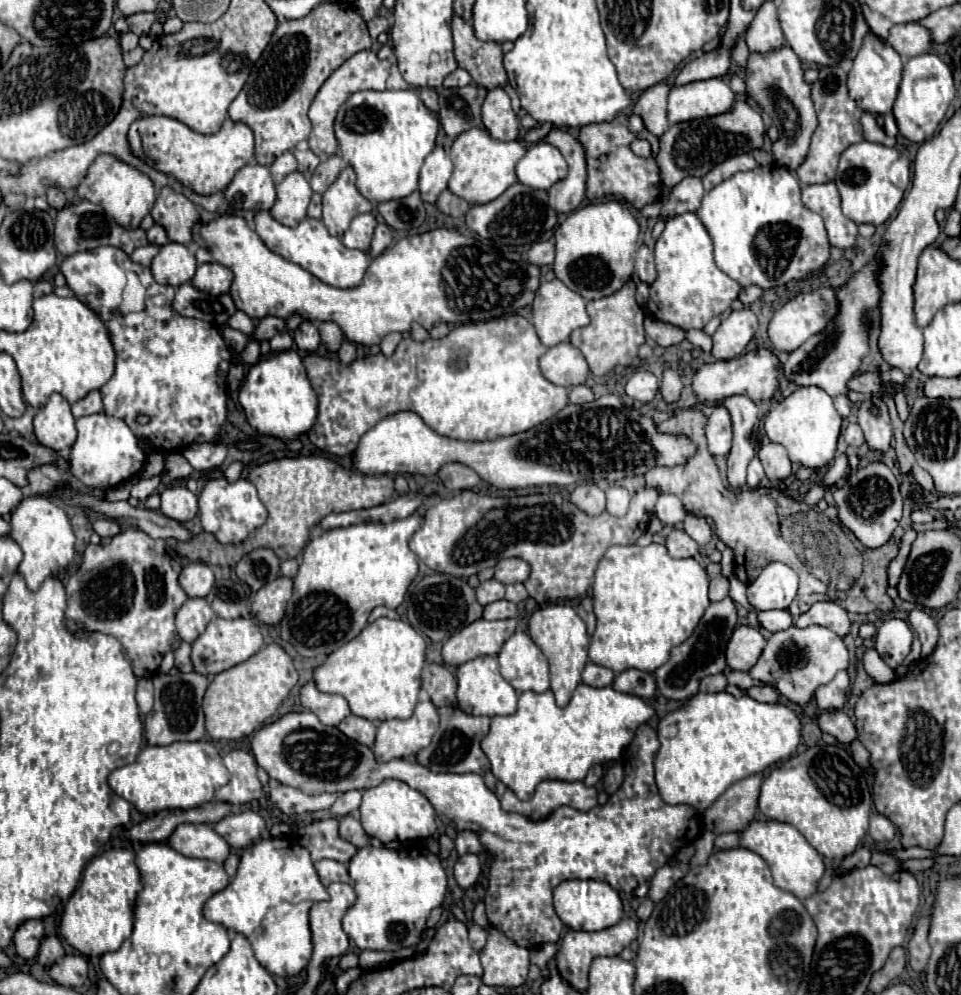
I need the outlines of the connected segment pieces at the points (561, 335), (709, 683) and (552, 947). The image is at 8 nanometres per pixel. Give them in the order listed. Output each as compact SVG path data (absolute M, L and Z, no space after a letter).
M559 279L541 283L533 301L533 327L545 347L553 347L567 341L575 329L581 329L587 325L589 325L589 315L585 311L585 299L579 293L565 287Z
M709 675L705 679L701 679L701 687L699 691L705 691L705 693L717 693L717 691L725 691L727 687L727 679L725 675Z
M553 943L542 944L539 949L531 950L531 963L536 964L540 968L545 968L546 962L555 957L557 950L557 946Z

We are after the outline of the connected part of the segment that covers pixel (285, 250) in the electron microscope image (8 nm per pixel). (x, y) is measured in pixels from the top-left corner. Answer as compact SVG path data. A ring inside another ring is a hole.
M255 211L255 233L263 239L263 243L277 255L287 261L297 263L317 279L333 287L355 287L361 283L365 269L369 267L371 259L363 251L347 249L339 237L329 235L327 227L319 219L303 219L297 227L285 227L271 217L269 211Z

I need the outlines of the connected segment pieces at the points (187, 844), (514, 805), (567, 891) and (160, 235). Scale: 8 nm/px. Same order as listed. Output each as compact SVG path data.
M183 823L171 833L167 843L185 857L209 859L215 863L223 863L231 853L231 847L225 843L225 839L217 835L209 825Z
M547 779L537 785L537 791L531 799L521 801L511 789L501 797L501 807L505 811L515 811L531 819L541 819L549 815L555 807L569 805L579 811L589 811L597 805L595 787L587 787L583 781L557 781Z
M563 881L555 887L553 891L553 905L555 911L559 915L559 919L571 927L571 929L581 929L581 931L601 931L605 927L615 925L621 915L623 915L623 905L621 905L621 897L617 895L617 891L613 891L613 887L609 887L609 883L605 881Z
M153 225L153 227L147 231L147 239L149 239L149 243L153 243L153 245L165 245L165 243L169 243L167 233L165 233L165 229L163 229L161 225Z

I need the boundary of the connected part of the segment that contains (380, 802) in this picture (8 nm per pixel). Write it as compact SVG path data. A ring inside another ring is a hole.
M387 779L381 785L363 791L361 825L367 835L377 837L383 843L427 839L427 837L435 835L435 831L437 831L435 809L429 803L429 799L423 793L419 793L417 789L411 789L407 783L397 781L397 779Z

